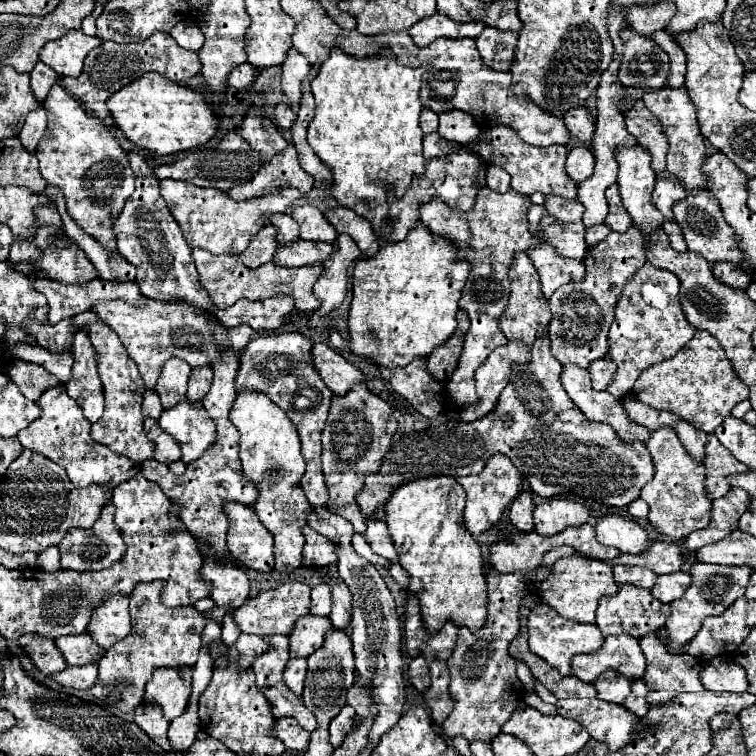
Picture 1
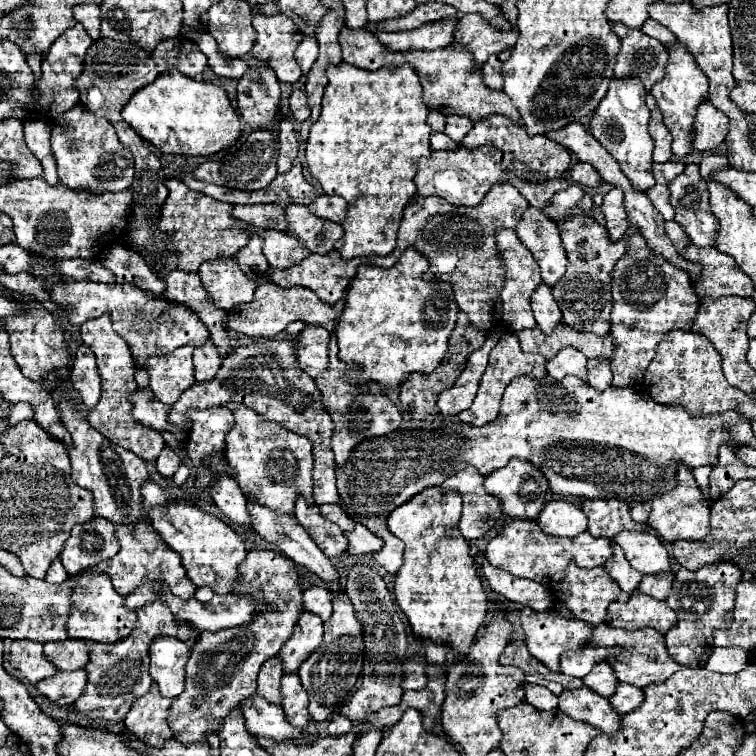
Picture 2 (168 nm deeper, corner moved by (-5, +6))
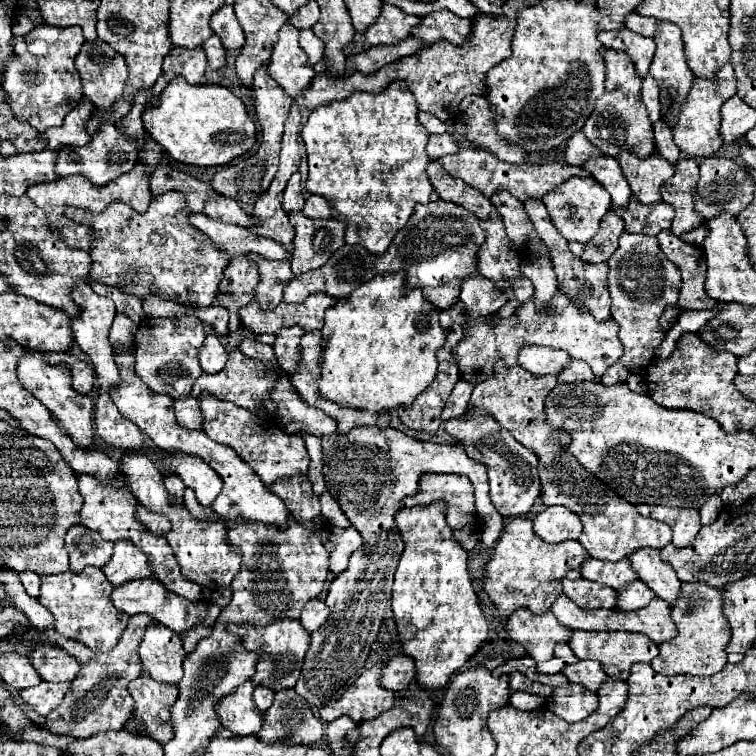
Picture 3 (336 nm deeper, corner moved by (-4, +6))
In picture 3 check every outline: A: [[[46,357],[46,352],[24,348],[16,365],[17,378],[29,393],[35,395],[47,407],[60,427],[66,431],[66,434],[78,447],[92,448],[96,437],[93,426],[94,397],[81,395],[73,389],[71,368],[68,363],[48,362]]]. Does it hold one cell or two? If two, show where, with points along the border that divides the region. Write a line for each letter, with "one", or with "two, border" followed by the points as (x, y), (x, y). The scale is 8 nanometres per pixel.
A: one

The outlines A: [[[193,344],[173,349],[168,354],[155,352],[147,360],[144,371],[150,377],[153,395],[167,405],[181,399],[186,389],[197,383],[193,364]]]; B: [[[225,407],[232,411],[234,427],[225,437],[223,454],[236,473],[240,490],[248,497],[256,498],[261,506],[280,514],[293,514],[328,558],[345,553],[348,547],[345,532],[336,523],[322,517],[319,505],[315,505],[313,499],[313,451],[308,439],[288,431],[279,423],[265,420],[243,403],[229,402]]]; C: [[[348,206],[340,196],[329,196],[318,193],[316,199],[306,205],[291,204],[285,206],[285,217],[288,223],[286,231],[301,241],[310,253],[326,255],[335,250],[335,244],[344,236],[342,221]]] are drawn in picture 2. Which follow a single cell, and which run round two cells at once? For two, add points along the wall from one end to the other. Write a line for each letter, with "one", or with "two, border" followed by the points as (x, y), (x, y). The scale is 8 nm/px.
A: one
B: two, border (314, 504), (310, 504), (299, 496), (294, 501), (293, 514)
C: two, border (307, 206), (314, 214), (321, 218), (341, 223)

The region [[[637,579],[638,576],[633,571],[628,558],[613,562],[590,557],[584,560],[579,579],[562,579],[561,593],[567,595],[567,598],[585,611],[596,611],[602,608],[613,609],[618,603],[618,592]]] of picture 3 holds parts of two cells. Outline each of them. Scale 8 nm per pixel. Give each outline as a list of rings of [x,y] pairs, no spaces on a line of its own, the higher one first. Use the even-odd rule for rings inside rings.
[[[590,557],[584,560],[581,576],[601,583],[601,585],[612,587],[618,592],[638,579],[628,558],[613,562]]]
[[[583,576],[574,580],[562,579],[561,593],[585,611],[616,608],[619,599],[618,591],[612,587],[585,579]]]

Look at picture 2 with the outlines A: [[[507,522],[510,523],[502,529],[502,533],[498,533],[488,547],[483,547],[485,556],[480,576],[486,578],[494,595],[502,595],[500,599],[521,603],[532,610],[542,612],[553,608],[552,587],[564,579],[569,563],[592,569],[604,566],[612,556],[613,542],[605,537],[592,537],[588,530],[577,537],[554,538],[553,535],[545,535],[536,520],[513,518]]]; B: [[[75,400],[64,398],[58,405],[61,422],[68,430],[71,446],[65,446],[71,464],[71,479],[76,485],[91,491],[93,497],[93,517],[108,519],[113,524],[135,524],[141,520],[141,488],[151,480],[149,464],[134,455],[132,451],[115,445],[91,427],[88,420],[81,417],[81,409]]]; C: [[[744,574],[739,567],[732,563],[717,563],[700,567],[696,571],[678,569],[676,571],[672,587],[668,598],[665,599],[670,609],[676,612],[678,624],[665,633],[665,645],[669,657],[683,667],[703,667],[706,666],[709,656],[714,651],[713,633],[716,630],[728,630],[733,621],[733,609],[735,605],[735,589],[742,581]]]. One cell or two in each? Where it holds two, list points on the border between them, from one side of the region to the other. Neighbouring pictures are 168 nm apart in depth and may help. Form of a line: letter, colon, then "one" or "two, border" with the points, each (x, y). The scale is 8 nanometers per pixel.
A: two, border (485, 555), (494, 566), (506, 570), (515, 576), (535, 580), (551, 589)
B: one
C: one

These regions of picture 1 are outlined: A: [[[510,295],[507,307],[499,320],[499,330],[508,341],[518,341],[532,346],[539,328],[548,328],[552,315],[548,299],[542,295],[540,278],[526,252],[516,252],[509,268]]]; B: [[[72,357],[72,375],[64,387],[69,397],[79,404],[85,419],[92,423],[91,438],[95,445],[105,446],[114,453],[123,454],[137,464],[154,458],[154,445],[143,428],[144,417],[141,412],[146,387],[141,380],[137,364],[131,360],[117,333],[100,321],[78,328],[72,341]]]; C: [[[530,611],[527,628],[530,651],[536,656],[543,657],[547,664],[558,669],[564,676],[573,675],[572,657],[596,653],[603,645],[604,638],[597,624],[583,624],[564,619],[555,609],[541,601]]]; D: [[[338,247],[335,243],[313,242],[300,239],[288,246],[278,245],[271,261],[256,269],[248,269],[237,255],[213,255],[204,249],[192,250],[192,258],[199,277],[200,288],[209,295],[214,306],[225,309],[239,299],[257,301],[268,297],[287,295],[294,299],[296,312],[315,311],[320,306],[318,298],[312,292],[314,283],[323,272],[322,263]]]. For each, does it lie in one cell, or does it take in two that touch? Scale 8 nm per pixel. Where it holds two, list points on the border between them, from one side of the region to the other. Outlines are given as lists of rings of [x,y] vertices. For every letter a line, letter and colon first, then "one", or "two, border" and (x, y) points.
A: one
B: two, border (84, 328), (95, 351), (96, 368), (103, 389), (103, 412), (92, 424)
C: one
D: two, border (272, 260), (285, 266), (321, 264)

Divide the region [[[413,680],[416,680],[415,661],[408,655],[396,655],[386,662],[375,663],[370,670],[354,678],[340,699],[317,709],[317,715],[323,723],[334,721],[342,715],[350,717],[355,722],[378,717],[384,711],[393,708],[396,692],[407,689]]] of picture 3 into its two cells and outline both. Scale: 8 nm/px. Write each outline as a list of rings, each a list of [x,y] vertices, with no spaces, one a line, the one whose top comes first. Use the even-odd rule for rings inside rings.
[[[400,654],[386,661],[381,678],[382,687],[394,692],[404,691],[413,680],[416,680],[416,666],[411,657]]]
[[[384,661],[375,663],[370,670],[354,678],[339,700],[317,709],[320,720],[328,723],[345,715],[355,722],[361,722],[393,708],[396,692],[381,685],[385,666]]]

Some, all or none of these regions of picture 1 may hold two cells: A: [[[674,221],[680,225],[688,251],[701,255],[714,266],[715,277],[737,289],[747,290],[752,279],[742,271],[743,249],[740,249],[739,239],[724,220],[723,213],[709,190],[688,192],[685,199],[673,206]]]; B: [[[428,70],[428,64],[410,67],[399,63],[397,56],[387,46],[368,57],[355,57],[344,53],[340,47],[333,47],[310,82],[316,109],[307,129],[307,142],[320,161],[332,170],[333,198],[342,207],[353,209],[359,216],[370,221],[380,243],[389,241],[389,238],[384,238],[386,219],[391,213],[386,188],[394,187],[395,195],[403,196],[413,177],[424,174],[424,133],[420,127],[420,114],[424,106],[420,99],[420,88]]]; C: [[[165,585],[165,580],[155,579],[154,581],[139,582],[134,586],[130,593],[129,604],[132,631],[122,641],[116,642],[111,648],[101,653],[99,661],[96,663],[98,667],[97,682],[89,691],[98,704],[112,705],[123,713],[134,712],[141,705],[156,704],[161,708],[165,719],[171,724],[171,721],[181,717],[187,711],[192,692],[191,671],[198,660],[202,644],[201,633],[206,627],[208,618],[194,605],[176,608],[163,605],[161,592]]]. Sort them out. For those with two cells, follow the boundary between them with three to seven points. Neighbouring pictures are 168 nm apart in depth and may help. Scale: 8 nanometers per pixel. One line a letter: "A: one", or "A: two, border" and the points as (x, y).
A: two, border (713, 265), (717, 261), (727, 261), (736, 269), (741, 270)
B: one
C: two, border (191, 668), (188, 665), (159, 666), (144, 686), (142, 704)

